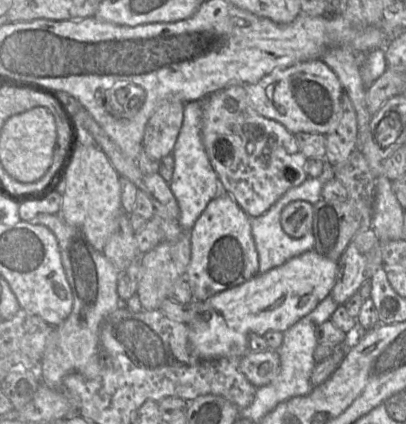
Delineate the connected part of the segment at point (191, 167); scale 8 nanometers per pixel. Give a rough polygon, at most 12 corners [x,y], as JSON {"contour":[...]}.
{"contour":[[203,100],[184,104],[169,187],[190,231],[221,191],[202,136]]}

